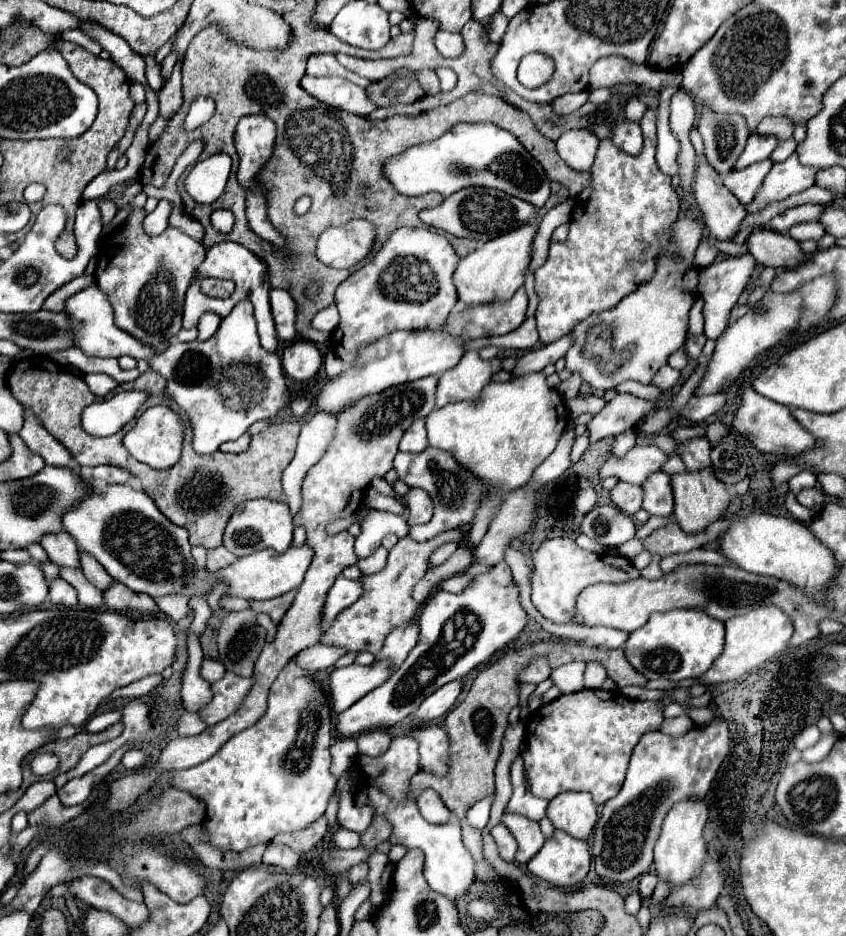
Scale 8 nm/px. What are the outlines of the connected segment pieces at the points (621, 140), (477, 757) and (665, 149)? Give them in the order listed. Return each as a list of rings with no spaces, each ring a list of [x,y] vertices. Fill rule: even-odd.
[[[621,121],[617,123],[611,141],[625,153],[629,155],[639,155],[643,149],[643,135],[641,135],[641,127],[639,123],[631,123],[631,121]]]
[[[537,643],[537,645],[529,645],[521,651],[513,651],[507,653],[505,657],[501,657],[497,663],[493,663],[491,667],[487,667],[485,671],[479,673],[479,677],[473,681],[467,697],[463,699],[461,705],[457,705],[453,711],[447,713],[445,717],[445,729],[449,733],[451,739],[451,769],[449,775],[445,777],[433,777],[425,771],[417,771],[411,779],[411,787],[409,787],[409,797],[419,797],[425,789],[433,789],[439,793],[439,797],[443,799],[443,803],[447,805],[449,811],[453,811],[459,819],[461,819],[461,827],[465,829],[463,833],[463,841],[469,847],[473,859],[477,861],[477,881],[499,881],[501,875],[495,871],[495,867],[483,857],[483,841],[481,841],[481,831],[471,829],[465,821],[465,813],[467,809],[471,809],[477,801],[481,801],[483,797],[491,795],[495,791],[495,765],[497,759],[501,755],[501,741],[507,729],[507,715],[513,707],[519,705],[519,673],[521,673],[521,683],[541,683],[549,677],[551,669],[555,669],[560,665],[565,665],[569,661],[599,661],[603,663],[603,667],[607,669],[607,675],[623,689],[627,685],[645,685],[647,679],[635,671],[635,667],[627,661],[627,657],[623,655],[623,649],[597,649],[597,647],[589,647],[585,643]]]
[[[667,85],[661,91],[661,99],[659,99],[659,119],[657,119],[657,165],[665,175],[679,175],[679,163],[677,163],[677,155],[681,151],[679,141],[675,139],[675,135],[669,129],[669,99],[673,97],[673,93],[679,87],[675,85]]]

